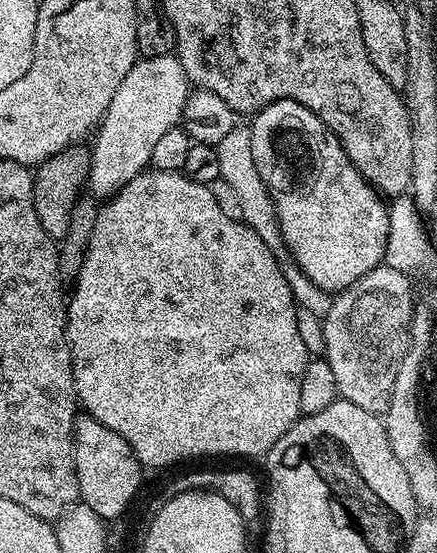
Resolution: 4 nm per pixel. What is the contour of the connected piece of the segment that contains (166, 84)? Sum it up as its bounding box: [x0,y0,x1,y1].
[87,53,188,199]

